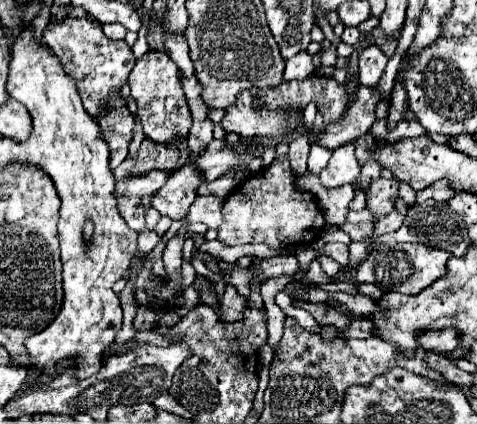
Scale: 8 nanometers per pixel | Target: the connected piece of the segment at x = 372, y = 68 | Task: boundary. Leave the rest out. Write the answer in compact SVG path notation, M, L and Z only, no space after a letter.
M367 46L359 52L359 82L369 88L377 88L383 70L387 64L387 56L377 46Z

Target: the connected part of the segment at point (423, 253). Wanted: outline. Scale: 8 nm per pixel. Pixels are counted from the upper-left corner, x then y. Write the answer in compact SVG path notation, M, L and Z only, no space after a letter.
M393 244L393 246L379 246L367 260L357 268L357 282L375 284L381 290L395 290L399 288L401 294L417 294L423 288L431 286L435 280L445 276L447 260L451 258L449 252L431 248L425 244Z

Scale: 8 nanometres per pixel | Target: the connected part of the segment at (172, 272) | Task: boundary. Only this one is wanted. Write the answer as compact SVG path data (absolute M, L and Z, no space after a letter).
M177 234L167 242L167 248L163 252L167 278L171 278L171 280L177 280L179 272L181 272L181 248L183 248L183 242L185 242L185 236Z

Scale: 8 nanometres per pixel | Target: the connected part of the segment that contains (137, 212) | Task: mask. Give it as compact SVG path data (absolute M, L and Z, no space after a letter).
M149 170L139 176L129 176L115 184L115 198L117 208L127 222L127 226L135 232L139 232L145 226L145 212L151 206L151 198L165 184L169 178L169 172L161 170Z

